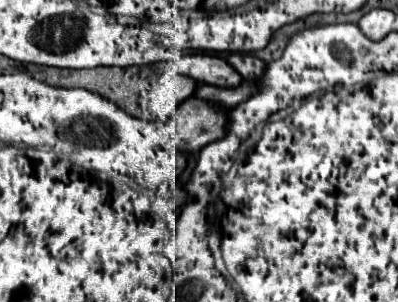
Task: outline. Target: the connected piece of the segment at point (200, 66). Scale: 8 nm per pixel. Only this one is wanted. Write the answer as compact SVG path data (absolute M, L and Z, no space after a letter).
M182 55L178 73L198 83L224 87L224 89L238 87L242 83L242 77L234 69L230 69L230 65L226 65L222 57L214 57L214 55Z

